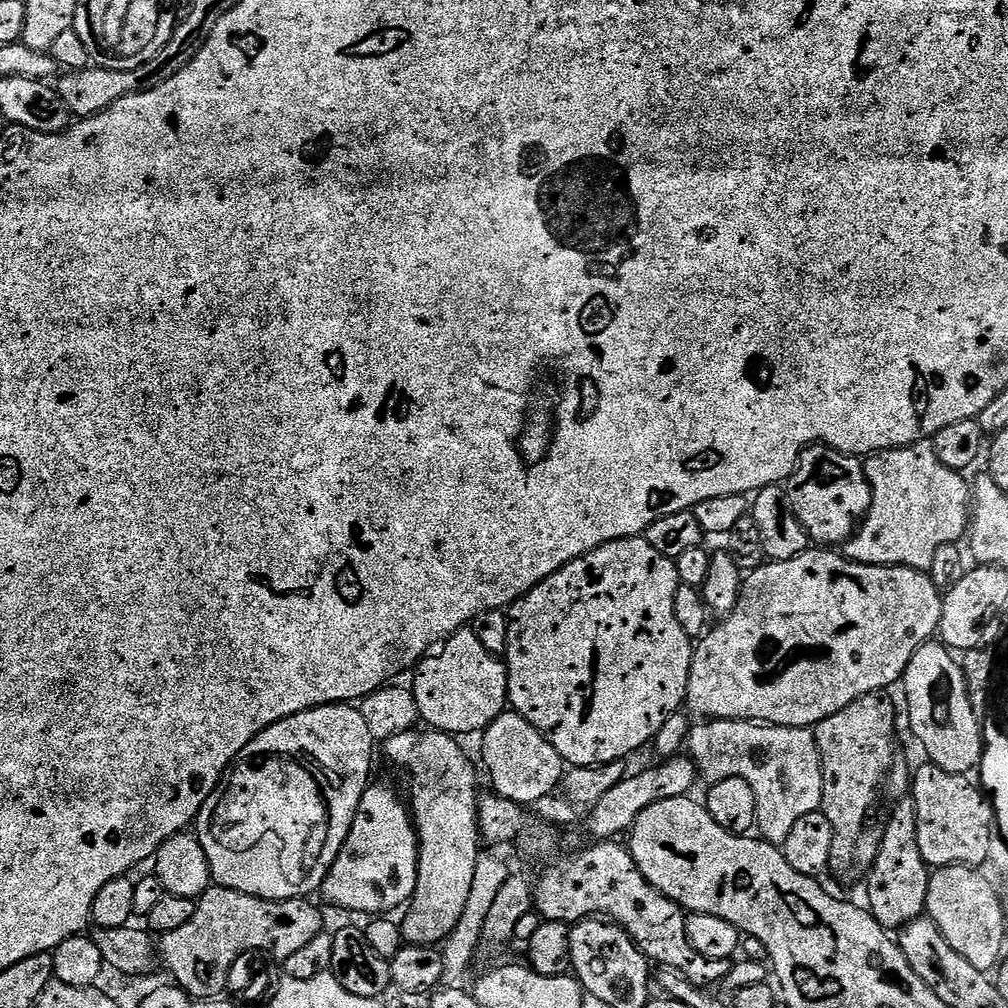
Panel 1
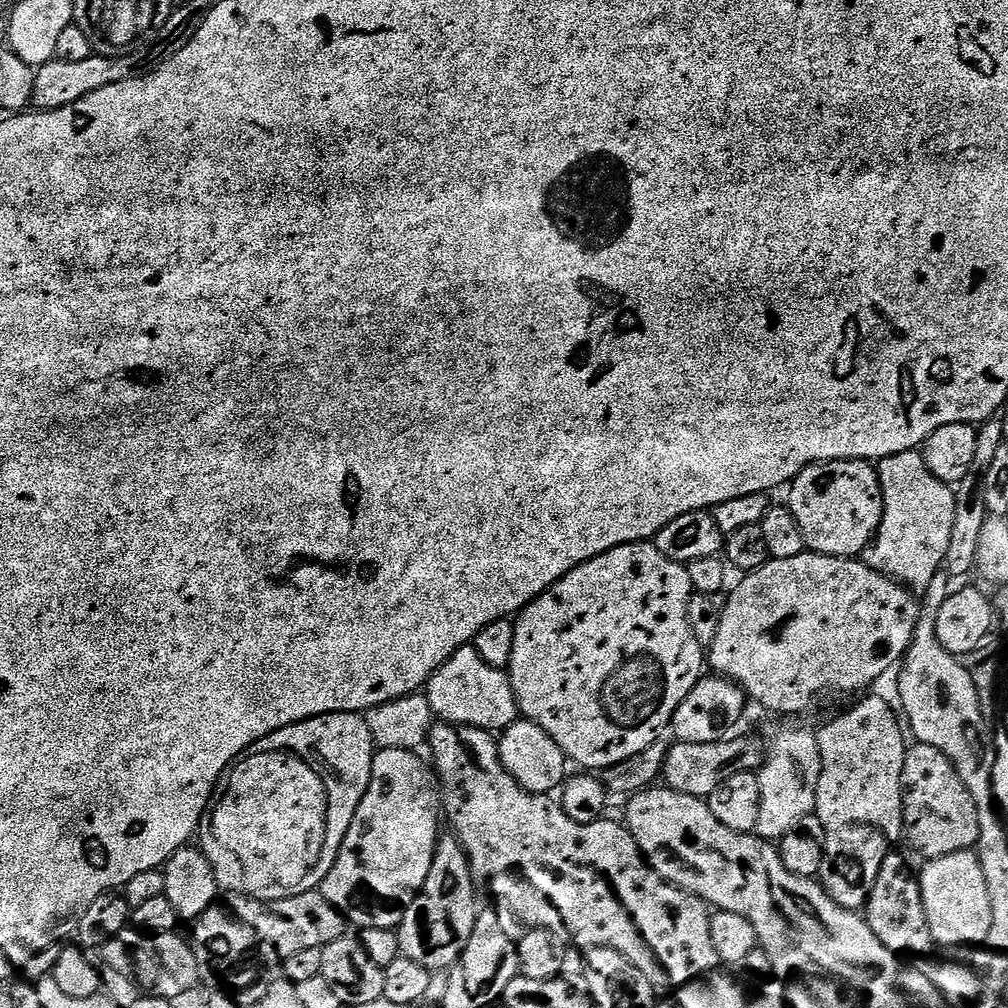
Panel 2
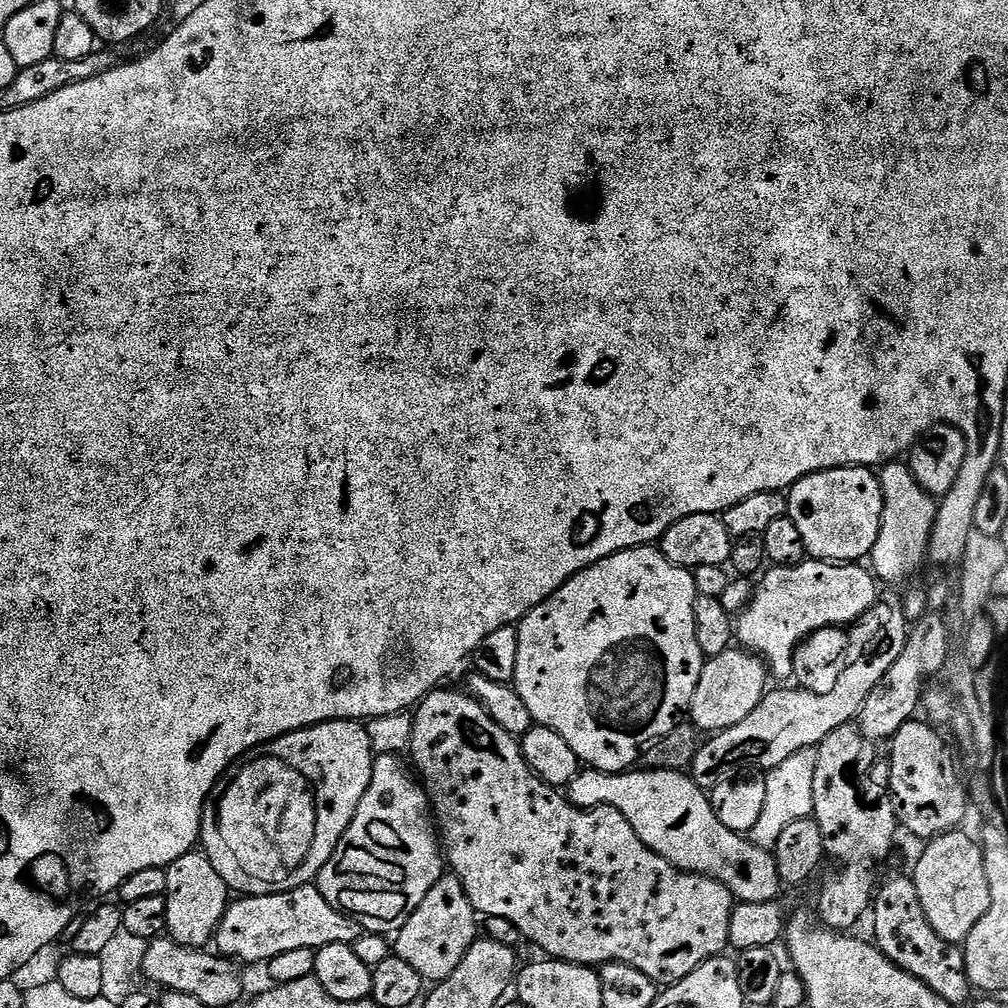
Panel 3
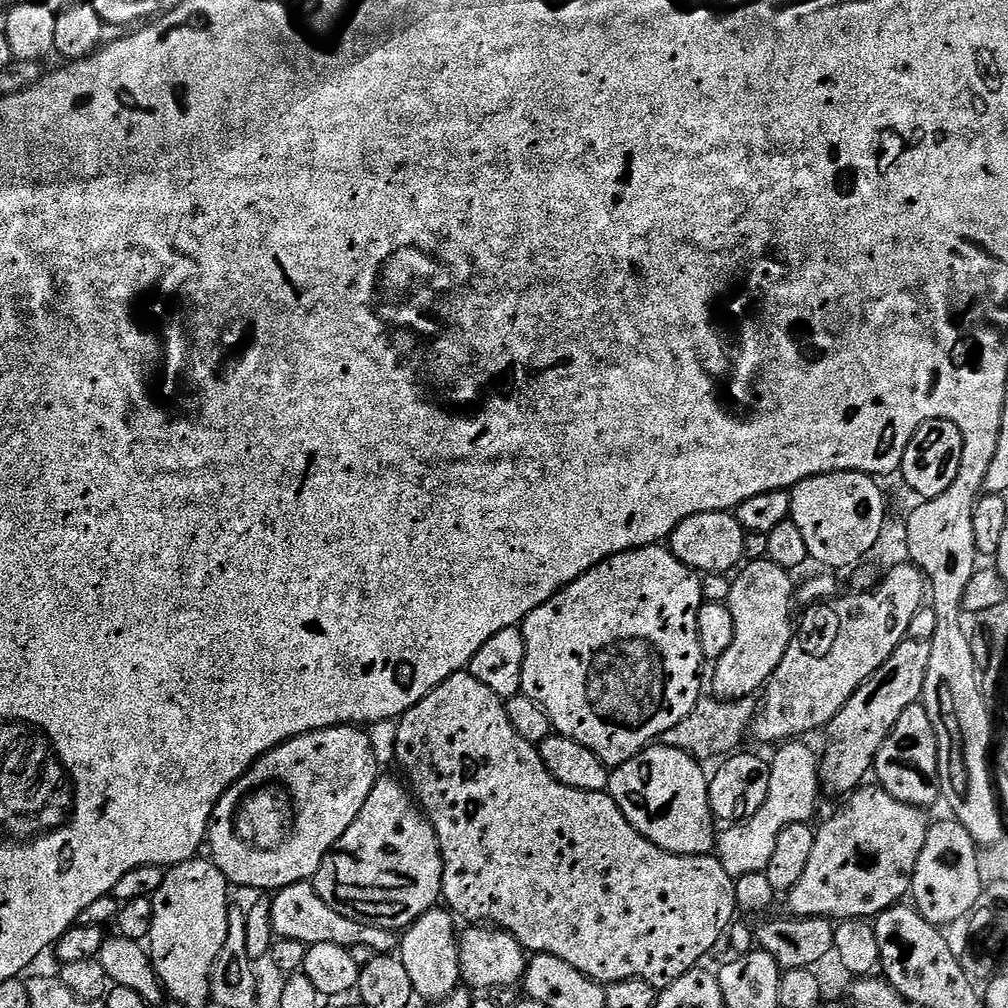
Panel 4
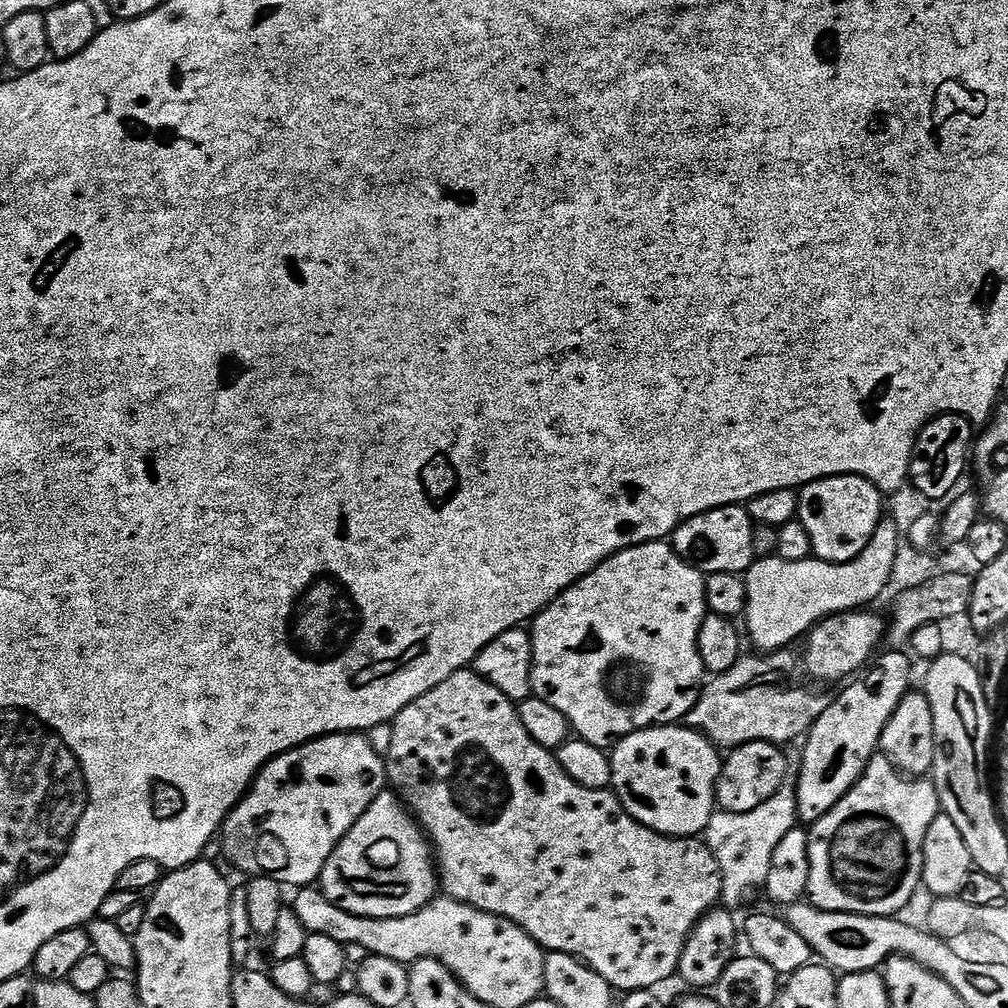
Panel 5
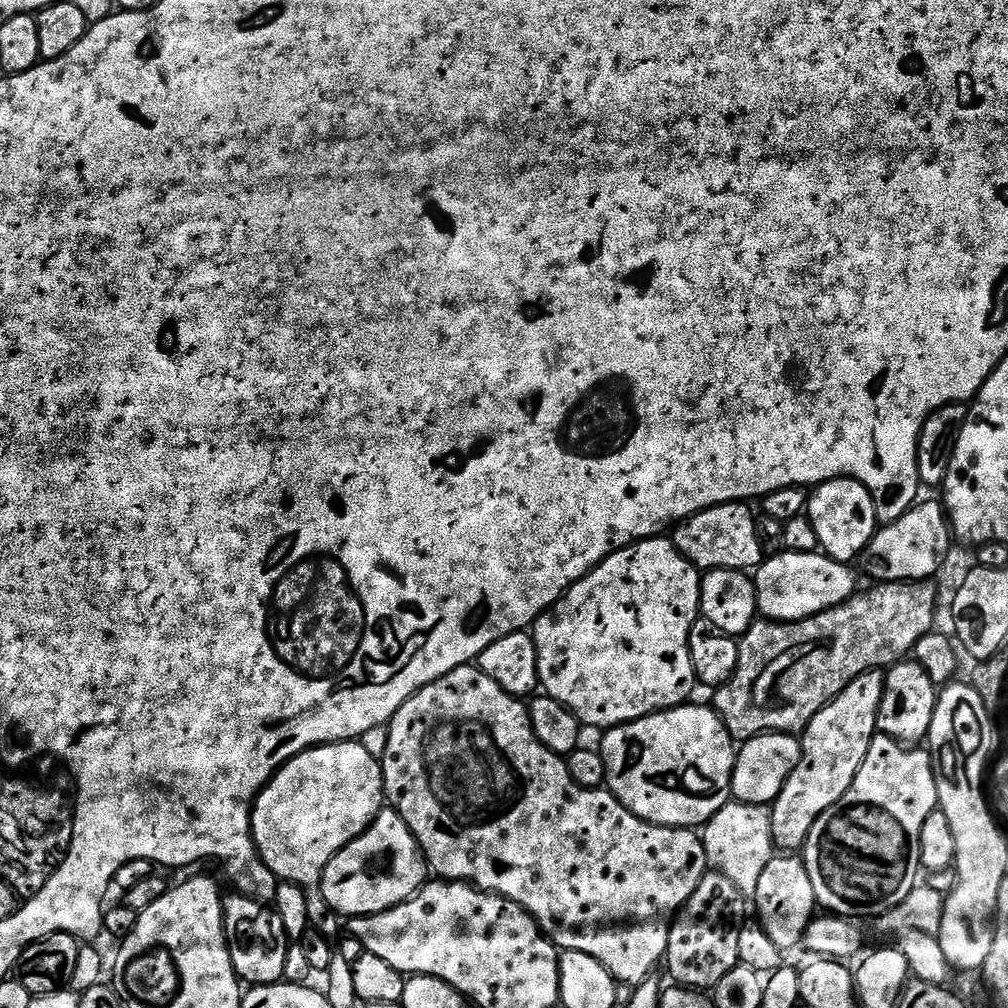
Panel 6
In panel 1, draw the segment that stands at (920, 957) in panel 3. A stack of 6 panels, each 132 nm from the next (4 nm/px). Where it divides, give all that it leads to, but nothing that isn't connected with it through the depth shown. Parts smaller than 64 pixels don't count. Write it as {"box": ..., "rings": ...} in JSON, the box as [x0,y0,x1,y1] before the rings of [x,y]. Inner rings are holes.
{"box":[867,798,930,930],"rings":[[[911,798],[900,800],[888,816],[888,825],[880,836],[880,849],[871,872],[867,873],[867,907],[879,924],[889,930],[900,930],[921,919],[928,906],[928,878],[930,869],[918,848],[918,818]]]}

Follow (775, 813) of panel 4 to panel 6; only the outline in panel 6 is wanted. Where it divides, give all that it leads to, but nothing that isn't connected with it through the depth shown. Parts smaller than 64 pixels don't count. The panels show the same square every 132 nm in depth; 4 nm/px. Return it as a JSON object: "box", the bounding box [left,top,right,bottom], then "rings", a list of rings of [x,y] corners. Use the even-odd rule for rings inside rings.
{"box":[702,802,774,897],"rings":[[[729,802],[703,825],[702,839],[709,869],[726,874],[744,897],[755,897],[758,881],[774,855],[771,807]]]}

